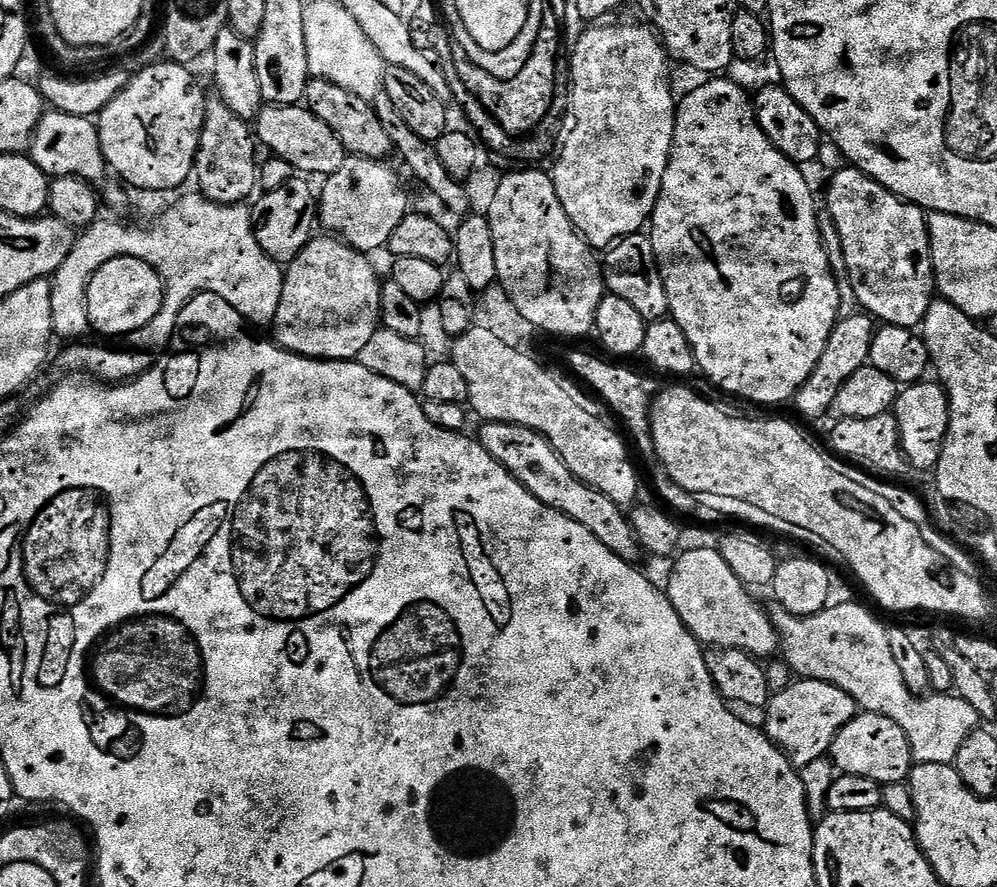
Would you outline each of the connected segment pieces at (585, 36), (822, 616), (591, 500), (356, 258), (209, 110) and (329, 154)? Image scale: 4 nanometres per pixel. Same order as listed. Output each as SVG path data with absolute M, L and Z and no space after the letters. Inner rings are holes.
M600 22L595 26L588 26L584 33L576 40L576 49L572 52L572 92L570 91L570 124L572 129L565 131L560 140L560 157L556 165L550 168L550 175L554 182L554 190L562 202L562 210L570 218L570 222L576 227L577 232L583 236L585 242L594 250L607 250L616 241L624 236L639 233L640 228L649 223L652 211L656 205L656 199L662 186L662 178L666 174L668 155L672 149L672 125L676 123L676 106L678 100L671 92L669 80L670 57L660 43L660 37L647 23L640 24L608 24L612 22Z
M773 603L767 614L776 627L778 648L782 660L797 677L806 680L821 680L827 684L846 690L856 700L864 712L877 712L879 716L890 718L902 726L906 738L912 747L912 759L916 764L952 764L958 752L958 746L971 732L977 731L981 723L980 715L958 694L914 694L906 686L898 666L894 662L894 653L890 650L890 641L886 639L888 628L880 625L860 604L833 603L813 616L795 616L781 604Z
M493 420L479 425L478 439L481 446L534 498L538 498L548 508L569 516L574 522L586 526L602 546L606 546L618 558L627 564L635 565L636 559L642 556L640 541L632 529L625 509L614 503L606 494L594 490L589 484L583 484L577 476L562 462L554 446L542 433L530 430L526 426L494 422Z
M332 234L313 235L308 241L307 246L291 262L287 265L284 273L284 285L282 286L282 296L278 302L276 316L273 318L270 325L271 335L274 337L275 343L280 347L285 348L287 352L293 352L299 356L309 356L312 360L356 360L364 352L364 347L367 349L371 345L374 334L381 327L380 322L380 285L381 277L376 277L376 268L371 264L369 257L365 253L360 252L356 248L345 244L343 240Z
M209 99L204 106L194 169L194 184L196 180L199 195L216 204L244 204L247 196L258 188L256 148L258 144L249 121L238 118L224 100Z
M269 104L261 107L260 115L254 121L254 132L259 143L269 148L271 155L278 160L285 160L297 173L313 172L319 178L327 178L337 172L346 158L338 134L322 122L304 106L285 106Z

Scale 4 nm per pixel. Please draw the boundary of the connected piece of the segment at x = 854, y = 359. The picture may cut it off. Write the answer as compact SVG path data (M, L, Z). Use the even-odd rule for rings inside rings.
M857 314L855 316L845 316L837 319L834 330L826 342L826 350L822 350L822 358L818 358L818 366L806 378L806 382L796 391L794 405L808 420L816 420L819 416L828 416L834 394L842 390L842 382L850 378L859 368L865 367L869 363L868 355L872 349L872 337L874 335L873 317L867 314Z

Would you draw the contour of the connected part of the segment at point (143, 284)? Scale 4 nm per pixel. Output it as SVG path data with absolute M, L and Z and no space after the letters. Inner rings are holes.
M116 256L91 276L85 292L85 321L102 336L135 335L157 317L164 304L164 282L156 268L133 256Z

